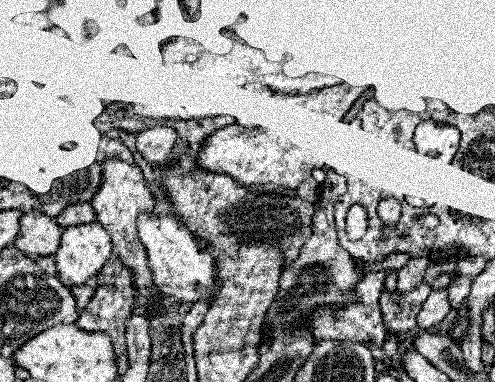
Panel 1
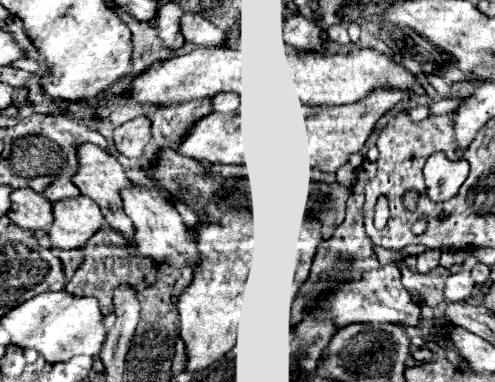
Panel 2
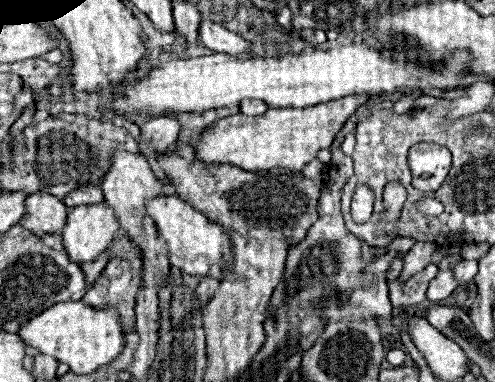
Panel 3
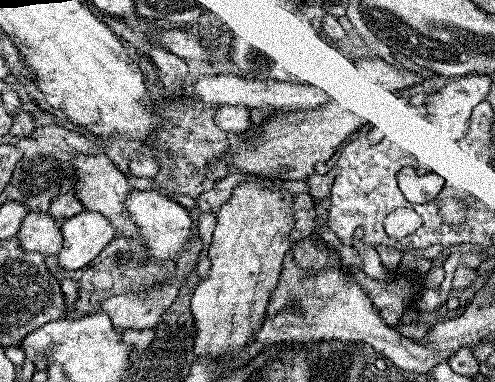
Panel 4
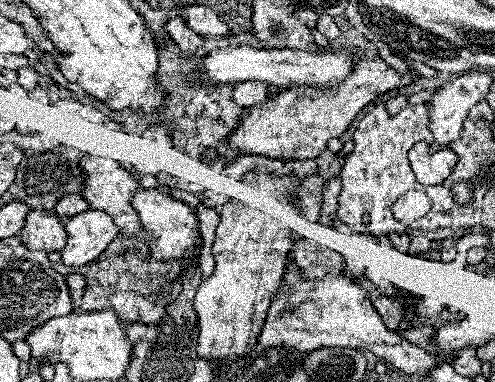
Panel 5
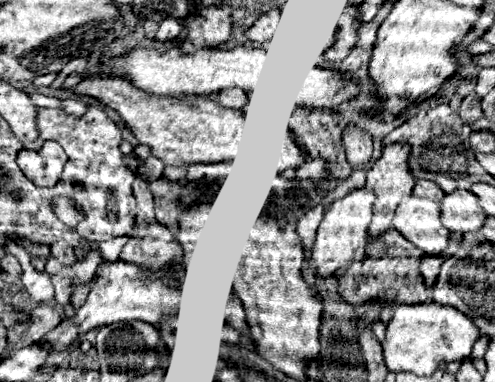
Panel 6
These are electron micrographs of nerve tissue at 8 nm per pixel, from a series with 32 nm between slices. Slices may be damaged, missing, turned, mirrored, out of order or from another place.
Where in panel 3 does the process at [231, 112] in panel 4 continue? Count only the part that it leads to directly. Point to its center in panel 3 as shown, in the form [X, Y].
[254, 108]

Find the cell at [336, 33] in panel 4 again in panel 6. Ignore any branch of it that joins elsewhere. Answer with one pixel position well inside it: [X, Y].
[169, 30]

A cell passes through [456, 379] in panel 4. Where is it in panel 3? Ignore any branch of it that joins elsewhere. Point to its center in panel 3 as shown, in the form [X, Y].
[445, 358]

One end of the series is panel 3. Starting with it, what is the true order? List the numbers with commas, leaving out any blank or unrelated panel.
3, 1, 2, 6, 5, 4

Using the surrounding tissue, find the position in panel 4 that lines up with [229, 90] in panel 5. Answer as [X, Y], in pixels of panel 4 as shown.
[215, 114]

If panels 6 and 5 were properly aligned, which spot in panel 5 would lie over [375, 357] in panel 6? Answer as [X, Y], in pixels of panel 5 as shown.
[135, 361]

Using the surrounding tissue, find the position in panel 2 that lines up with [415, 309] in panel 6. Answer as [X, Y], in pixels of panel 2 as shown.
[75, 298]

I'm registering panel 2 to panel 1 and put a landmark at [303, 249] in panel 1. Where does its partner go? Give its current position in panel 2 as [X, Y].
[337, 231]

